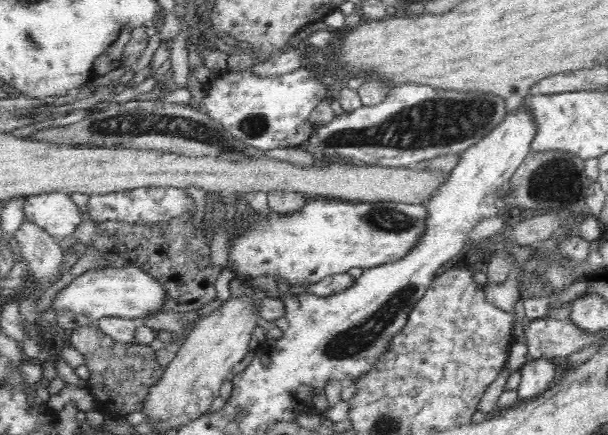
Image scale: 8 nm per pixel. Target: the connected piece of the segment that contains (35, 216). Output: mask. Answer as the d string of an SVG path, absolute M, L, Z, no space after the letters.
M64 193L29 196L24 212L26 219L34 221L57 240L70 238L83 221L80 207L69 194Z

